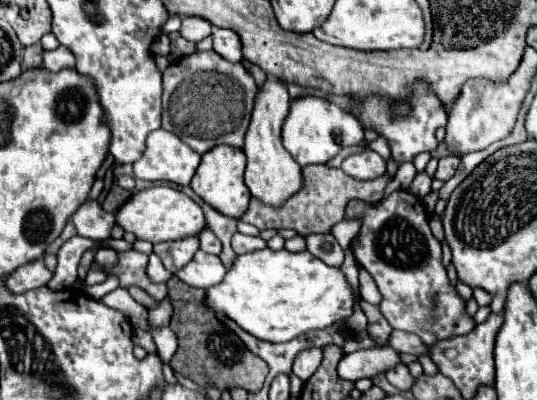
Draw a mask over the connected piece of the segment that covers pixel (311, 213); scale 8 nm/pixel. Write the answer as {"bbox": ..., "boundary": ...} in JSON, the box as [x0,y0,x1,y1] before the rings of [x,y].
{"bbox":[240,166,390,236],"boundary":[[[306,166],[302,170],[304,174],[304,186],[312,188],[310,192],[298,192],[294,194],[282,208],[270,208],[270,206],[262,206],[262,202],[258,202],[256,198],[250,200],[250,208],[246,210],[246,214],[240,218],[248,224],[254,224],[258,230],[264,228],[290,228],[294,230],[298,236],[308,236],[312,232],[330,232],[334,224],[342,222],[346,218],[346,206],[350,200],[362,200],[362,202],[370,202],[376,204],[382,200],[384,196],[384,188],[390,182],[390,178],[384,174],[376,180],[354,180],[348,174],[344,174],[340,168],[328,168],[328,166]]]}

